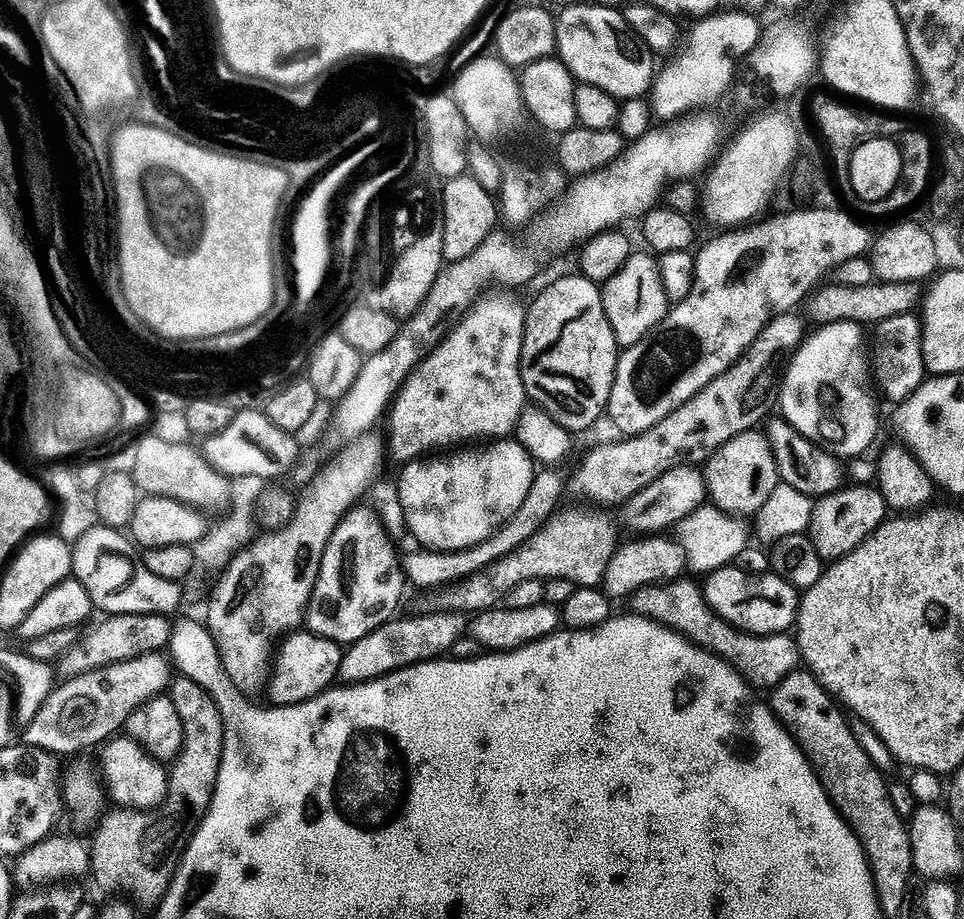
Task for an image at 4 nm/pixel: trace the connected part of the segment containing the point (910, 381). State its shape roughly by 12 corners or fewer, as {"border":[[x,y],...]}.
{"border":[[916,314],[886,318],[870,340],[877,389],[899,406],[926,379]]}

